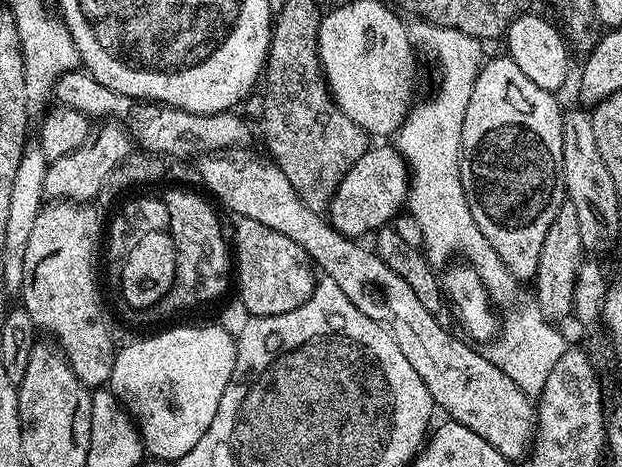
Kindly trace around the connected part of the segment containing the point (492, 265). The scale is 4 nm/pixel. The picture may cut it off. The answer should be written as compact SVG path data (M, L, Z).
M422 22L415 25L411 30L412 45L419 54L427 54L437 61L441 79L429 102L422 106L414 105L395 135L397 151L404 156L409 168L407 210L413 213L421 229L420 241L434 267L444 267L452 254L462 254L465 257L462 259L479 272L494 305L516 306L517 312L509 312L505 318L503 316L497 337L486 345L487 348L484 347L483 353L485 358L491 360L491 364L511 377L526 395L535 398L546 386L551 369L569 349L569 343L542 312L536 297L530 291L521 291L519 279L507 268L499 252L487 244L483 232L479 232L479 224L475 224L475 216L471 216L461 179L463 116L467 113L471 91L475 89L475 80L483 65L481 56L484 45L480 39L469 37L457 29L443 29Z

